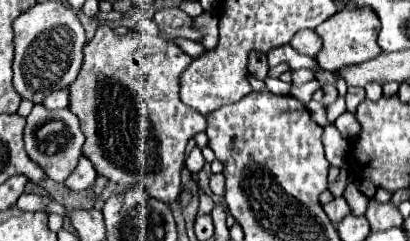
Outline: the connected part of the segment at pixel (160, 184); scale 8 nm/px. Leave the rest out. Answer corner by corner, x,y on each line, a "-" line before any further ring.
106,25
98,27
96,37
84,47
80,73
70,85
70,111
80,119
82,133
86,135
82,153
92,161
98,175
104,175
108,181
122,187
138,183
164,203
178,199
186,143
196,133
206,131
206,119
186,107
180,99
180,75
190,63
190,55
160,37
148,37
138,31
128,31
118,37
114,29

